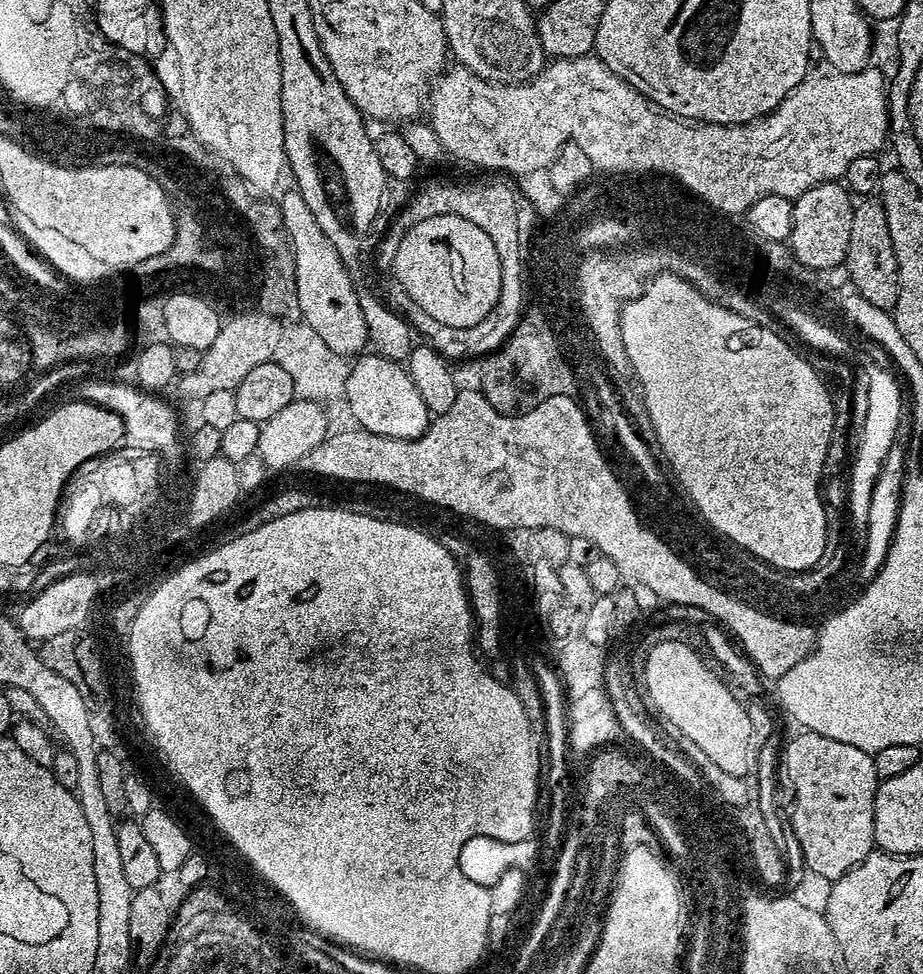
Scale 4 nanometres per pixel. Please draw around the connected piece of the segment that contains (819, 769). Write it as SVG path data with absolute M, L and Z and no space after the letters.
M800 730L797 733L796 737L791 737L787 741L787 744L792 748L792 762L790 762L791 781L793 782L793 794L798 802L798 810L793 810L793 815L796 818L796 826L793 830L798 830L796 837L802 846L806 868L822 875L822 877L831 882L837 880L842 874L849 872L854 865L863 862L874 848L874 798L876 797L878 777L872 761L873 753L858 750L858 746L850 746L846 742L834 742L834 738L826 738L817 732Z

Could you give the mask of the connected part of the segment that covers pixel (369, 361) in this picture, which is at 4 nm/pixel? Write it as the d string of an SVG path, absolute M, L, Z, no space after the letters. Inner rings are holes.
M364 354L349 367L348 381L344 392L348 396L348 408L357 420L359 427L395 440L417 440L428 429L430 413L422 394L414 390L407 367L385 356ZM360 360L360 361L359 361Z

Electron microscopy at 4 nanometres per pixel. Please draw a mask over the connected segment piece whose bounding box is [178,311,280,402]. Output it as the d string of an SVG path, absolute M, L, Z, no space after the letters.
M245 311L244 316L233 315L225 319L221 326L221 333L209 348L204 349L201 365L193 373L186 373L179 377L180 392L188 400L202 401L208 394L216 390L233 391L254 370L254 366L269 363L274 356L274 346L278 345L279 332L277 323L265 319L264 315Z

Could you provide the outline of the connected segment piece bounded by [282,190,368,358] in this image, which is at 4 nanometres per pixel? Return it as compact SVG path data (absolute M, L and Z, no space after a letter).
M298 190L289 192L282 199L282 217L297 254L297 294L303 323L312 327L334 354L352 358L363 353L368 344L366 318L362 314L360 292L352 286L349 265L341 260L315 212L306 206L306 198L302 198Z

